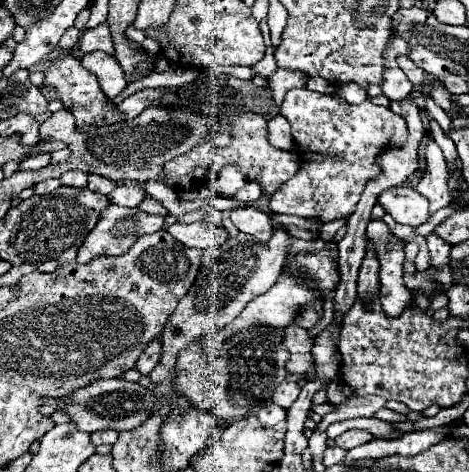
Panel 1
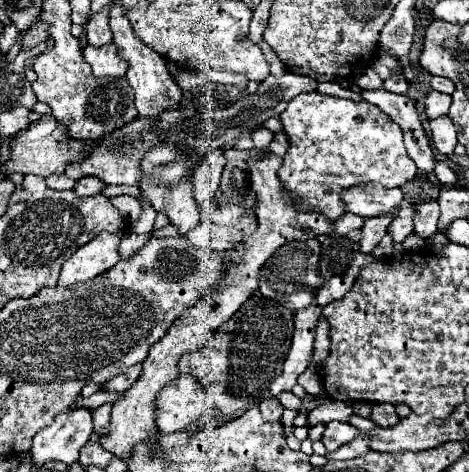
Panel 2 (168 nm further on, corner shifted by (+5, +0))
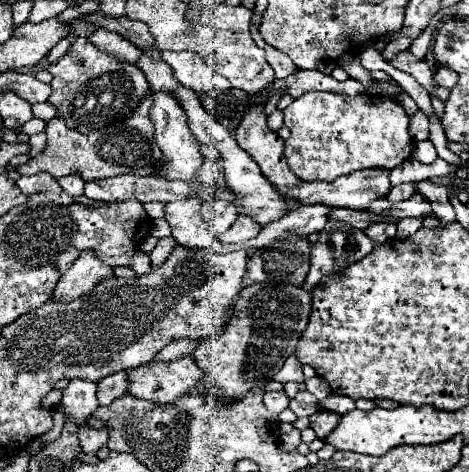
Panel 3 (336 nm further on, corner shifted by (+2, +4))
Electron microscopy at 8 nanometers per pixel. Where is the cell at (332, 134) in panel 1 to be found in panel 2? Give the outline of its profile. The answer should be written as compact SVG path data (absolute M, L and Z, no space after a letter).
M318 91L300 93L280 113L280 121L290 147L278 177L300 213L322 213L328 221L336 221L344 215L344 203L340 201L344 189L372 181L388 189L404 187L418 173L416 163L406 153L400 125L372 103L356 103Z

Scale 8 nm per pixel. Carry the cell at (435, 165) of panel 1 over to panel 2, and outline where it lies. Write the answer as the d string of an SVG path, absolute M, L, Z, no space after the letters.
M404 203L398 215L392 219L388 233L394 237L394 243L402 243L408 235L414 233L414 215L416 215L416 205L418 203Z

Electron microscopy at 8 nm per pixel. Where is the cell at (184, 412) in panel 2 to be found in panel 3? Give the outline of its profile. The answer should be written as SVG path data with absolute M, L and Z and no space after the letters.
M191 355L179 361L153 361L127 369L125 373L131 395L151 399L161 405L175 403L179 397L195 391L197 383L201 381L201 371Z

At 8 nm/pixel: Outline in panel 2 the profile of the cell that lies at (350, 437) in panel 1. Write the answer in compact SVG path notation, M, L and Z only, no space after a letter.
M330 421L326 425L322 443L326 445L328 451L336 451L340 445L350 443L354 437L358 437L360 431L356 427L352 427L350 423L340 423L340 421Z

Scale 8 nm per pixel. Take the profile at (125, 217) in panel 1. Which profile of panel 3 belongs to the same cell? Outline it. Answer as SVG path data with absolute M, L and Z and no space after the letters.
M83 251L79 259L63 273L63 277L57 281L53 299L57 301L73 301L83 295L87 295L99 281L109 279L113 275L113 269L97 259L95 253Z

